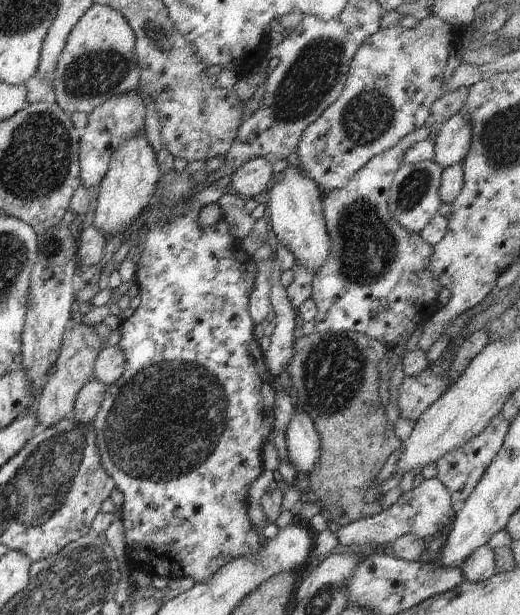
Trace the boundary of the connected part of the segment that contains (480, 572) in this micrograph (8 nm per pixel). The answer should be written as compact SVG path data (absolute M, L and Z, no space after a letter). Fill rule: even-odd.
M487 544L478 547L460 565L462 576L470 582L484 582L496 574L494 551Z

